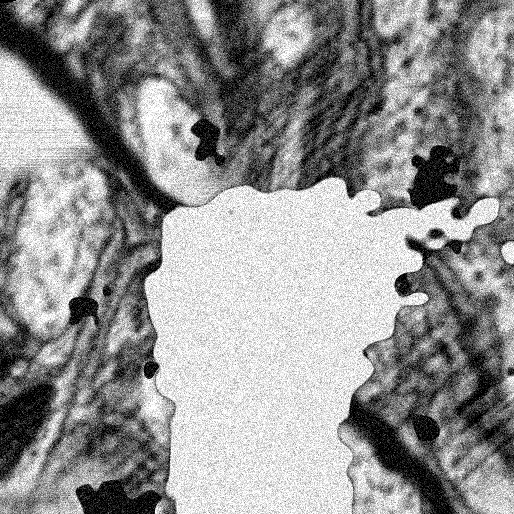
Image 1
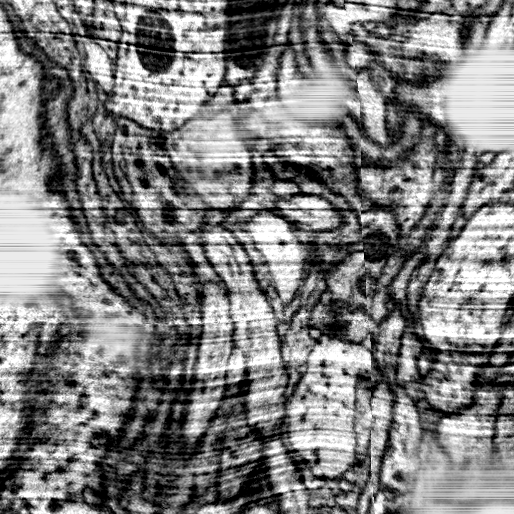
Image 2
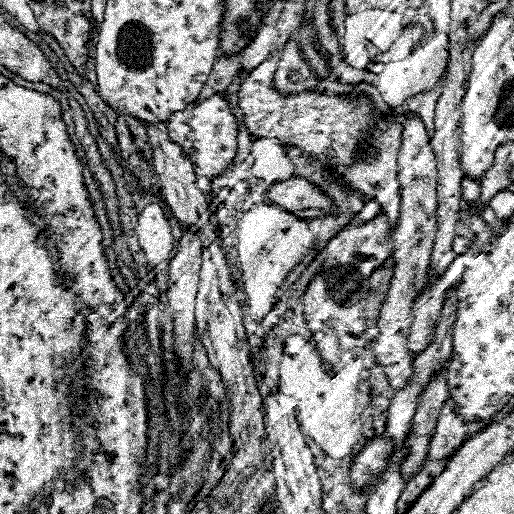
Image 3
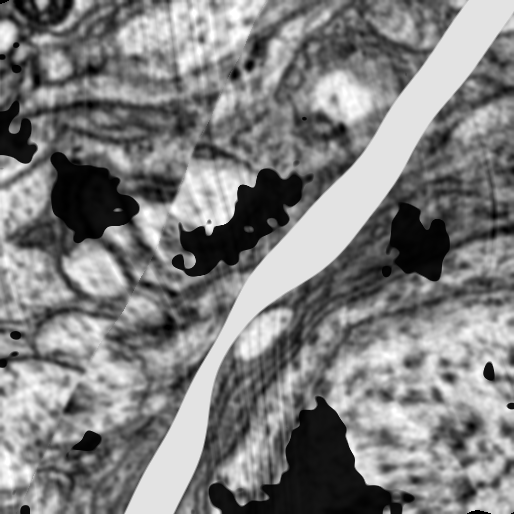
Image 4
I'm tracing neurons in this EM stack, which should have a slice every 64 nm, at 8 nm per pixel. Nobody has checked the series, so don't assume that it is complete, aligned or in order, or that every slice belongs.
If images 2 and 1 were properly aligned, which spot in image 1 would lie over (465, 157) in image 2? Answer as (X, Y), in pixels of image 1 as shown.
(77, 370)

